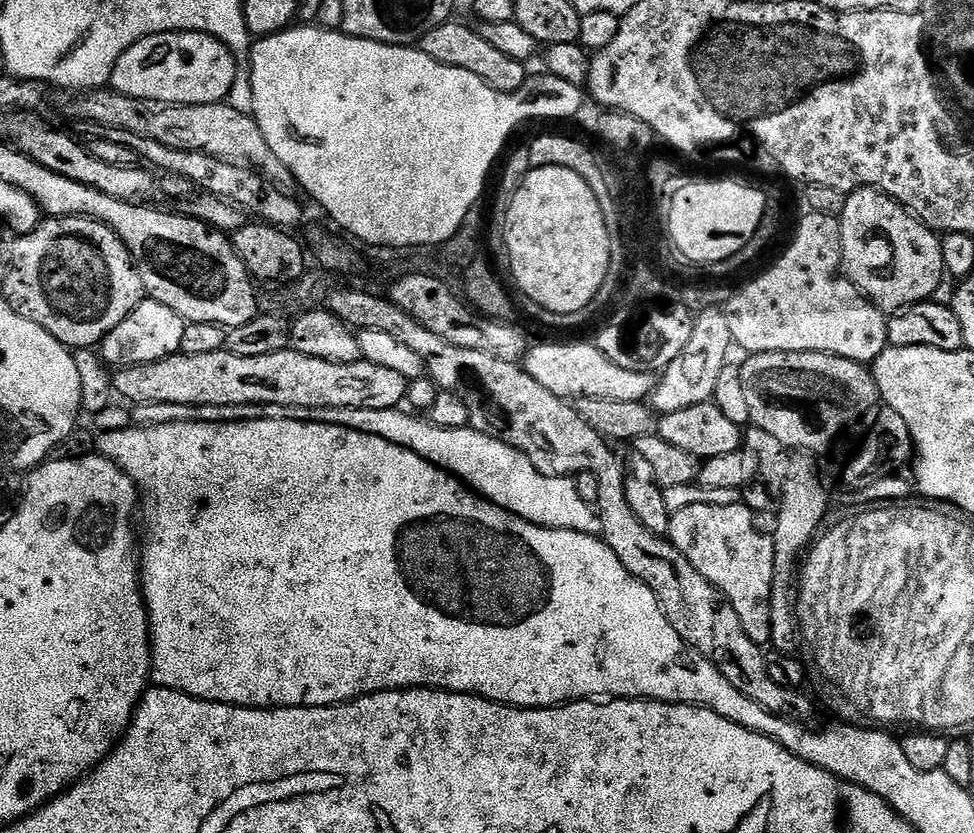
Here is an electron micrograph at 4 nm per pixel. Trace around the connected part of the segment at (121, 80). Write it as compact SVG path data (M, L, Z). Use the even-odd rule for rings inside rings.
M163 32L144 36L112 69L115 91L163 104L218 104L227 101L238 71L237 57L205 32Z

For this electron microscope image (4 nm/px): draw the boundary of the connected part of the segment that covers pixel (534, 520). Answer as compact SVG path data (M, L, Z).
M298 408L294 412L297 420L313 420L323 424L334 426L346 426L366 434L374 434L378 438L386 438L386 442L394 442L403 448L414 450L422 458L429 460L434 466L445 468L447 472L464 481L467 487L485 496L490 502L502 506L506 511L513 512L518 518L522 518L531 524L537 524L543 528L557 528L558 530L578 530L582 534L600 536L600 517L597 509L592 508L584 501L577 482L570 476L547 476L542 474L530 462L526 454L522 454L514 446L502 442L498 438L490 438L471 426L467 428L440 428L432 423L431 419L420 414L413 414L408 410L391 408L390 410L366 410L365 408Z

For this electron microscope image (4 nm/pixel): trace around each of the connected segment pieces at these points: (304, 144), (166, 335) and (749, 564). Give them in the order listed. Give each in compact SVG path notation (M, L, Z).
M289 26L284 31L257 39L250 49L252 55L252 85L254 86L254 110L256 121L274 154L292 171L293 181L301 184L318 203L324 212L349 237L368 244L377 244L377 249L401 248L402 246L426 246L441 244L455 234L462 226L466 214L477 207L480 195L484 192L484 183L504 148L504 143L512 136L512 131L527 120L568 120L580 112L586 101L581 85L571 84L551 74L544 76L529 75L524 85L516 92L499 92L489 86L478 74L442 62L434 62L416 46L398 44L379 44L373 40L359 40L357 36L346 36L343 31L315 26Z
M145 298L139 306L130 310L130 314L126 314L126 318L122 318L122 322L118 322L118 326L114 326L114 330L110 330L110 334L106 334L98 352L104 355L112 370L158 362L180 352L185 323L181 316L170 310L170 306L162 306L162 302Z
M747 503L734 506L695 504L671 513L667 539L734 606L742 630L761 646L771 645L770 590L774 578L774 546L767 531L756 525L757 513Z

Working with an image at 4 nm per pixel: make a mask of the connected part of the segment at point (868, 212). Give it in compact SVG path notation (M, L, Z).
M858 188L847 193L844 209L838 212L840 222L840 258L842 271L859 292L864 293L881 312L891 314L923 300L932 299L938 282L946 273L940 249L941 237L916 219L903 204L879 188Z

